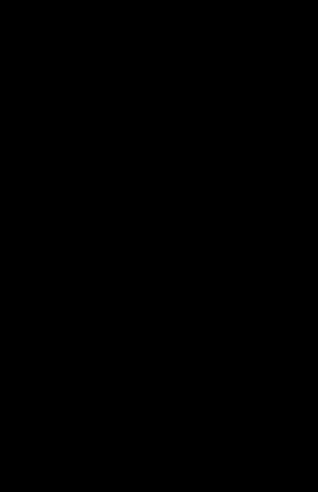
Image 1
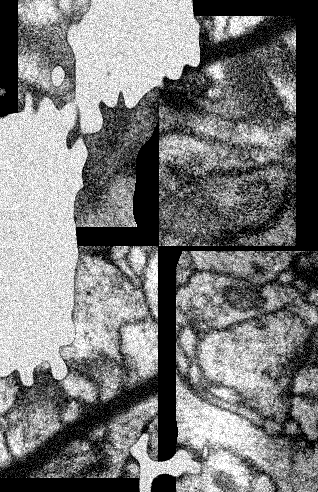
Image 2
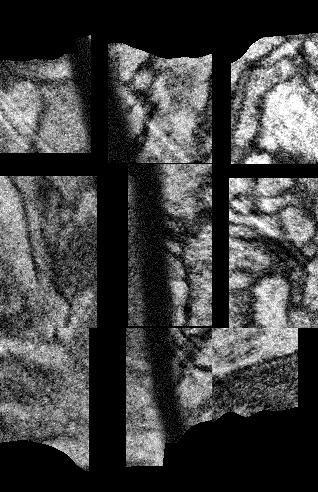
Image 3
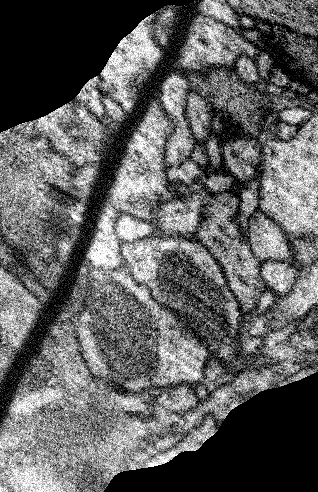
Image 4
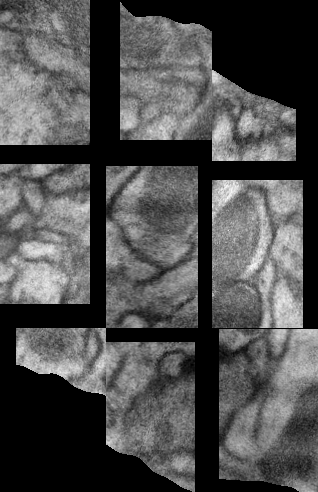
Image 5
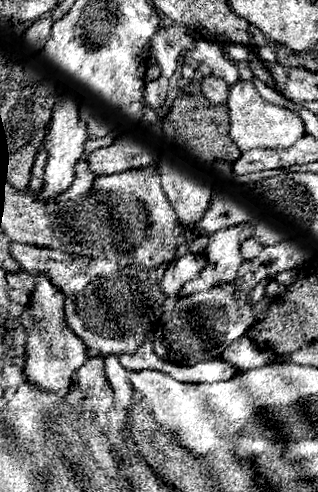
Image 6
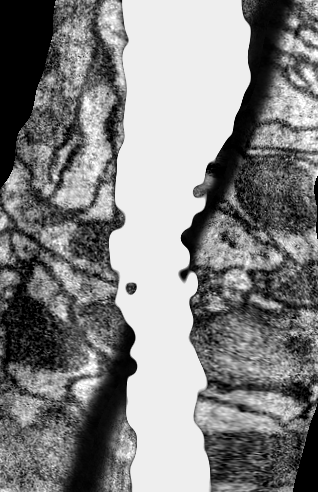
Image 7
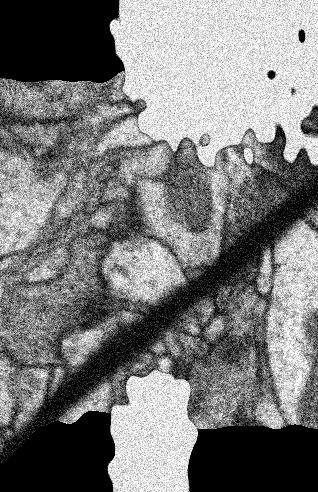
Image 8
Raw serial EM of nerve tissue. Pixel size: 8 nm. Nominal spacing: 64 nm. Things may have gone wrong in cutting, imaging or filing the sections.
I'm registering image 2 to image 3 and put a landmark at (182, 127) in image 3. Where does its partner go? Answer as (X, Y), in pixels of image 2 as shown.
(261, 437)

